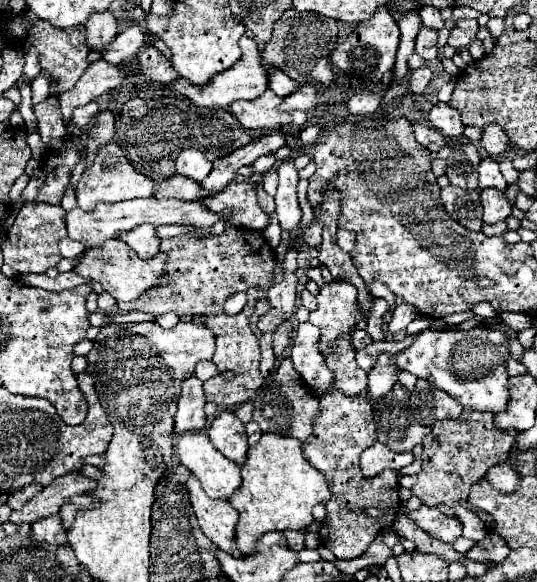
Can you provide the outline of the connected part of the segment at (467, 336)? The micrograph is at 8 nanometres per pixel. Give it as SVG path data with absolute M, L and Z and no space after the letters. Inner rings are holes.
M474 327L470 331L422 331L416 335L414 343L392 357L392 363L402 369L410 371L416 377L428 379L440 391L460 399L462 407L500 413L508 403L508 373L506 361L510 357L508 339L498 329L482 329Z

